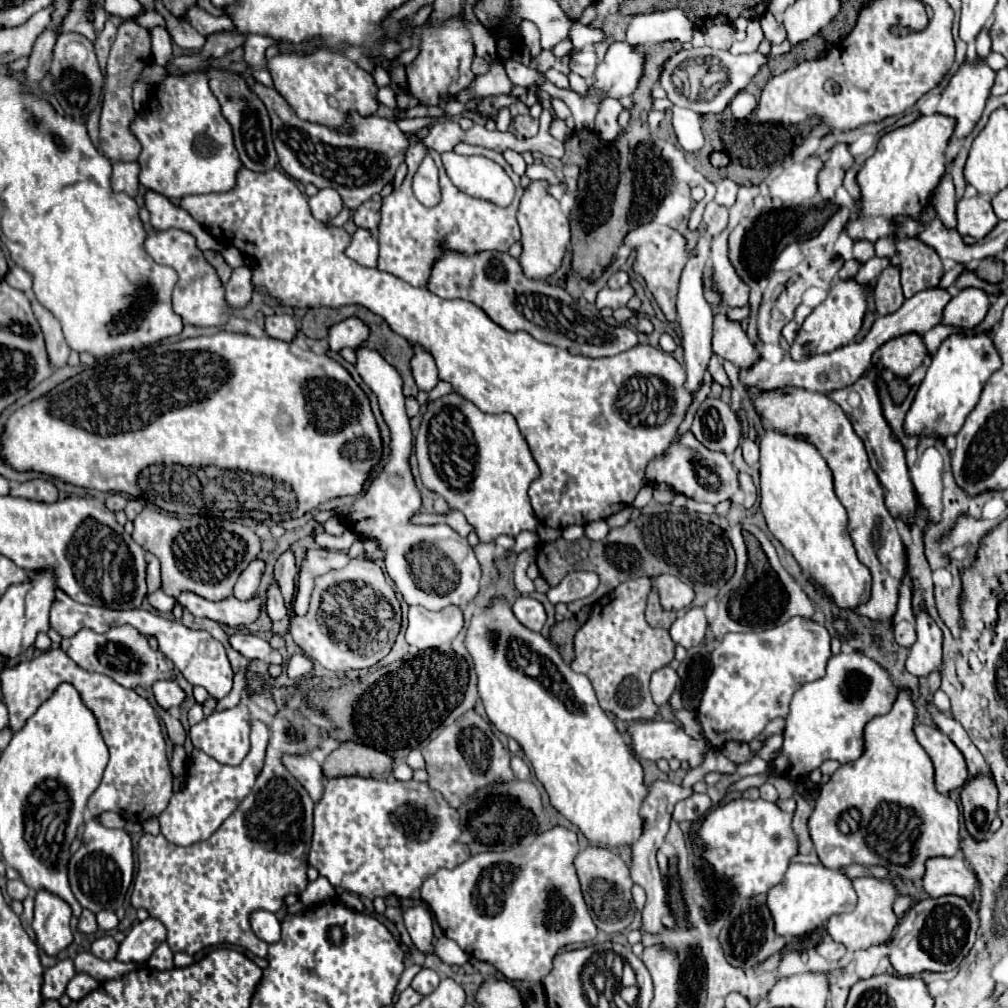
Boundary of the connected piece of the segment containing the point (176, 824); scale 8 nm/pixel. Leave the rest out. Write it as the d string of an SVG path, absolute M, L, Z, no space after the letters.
M253 721L251 751L239 765L219 765L213 757L209 757L201 749L193 749L193 753L187 759L187 775L183 789L179 789L171 797L169 807L159 815L161 833L171 843L181 847L209 839L221 827L221 823L237 809L243 797L247 797L247 793L251 791L257 775L263 769L267 743L269 743L269 729L261 721Z

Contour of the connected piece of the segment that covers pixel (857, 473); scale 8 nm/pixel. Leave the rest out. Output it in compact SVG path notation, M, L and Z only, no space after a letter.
M783 387L777 391L749 389L749 395L761 417L767 419L773 429L807 437L829 463L829 469L835 477L835 487L839 491L839 499L849 513L849 533L857 549L857 557L865 567L869 567L873 575L873 589L869 601L857 605L853 613L869 617L871 621L893 623L893 617L897 613L899 585L907 567L905 547L897 533L895 519L889 515L883 503L883 489L869 465L865 445L853 431L851 421L847 419L843 409L823 393L807 393L799 387Z

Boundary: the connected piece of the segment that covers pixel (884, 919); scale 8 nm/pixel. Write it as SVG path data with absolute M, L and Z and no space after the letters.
M873 877L853 879L853 885L855 885L855 893L857 893L855 909L851 913L841 913L841 915L831 917L825 925L825 929L833 941L843 943L849 951L859 951L859 949L867 949L873 945L881 945L891 937L895 925L899 923L897 915L893 913L893 901L897 897L897 889L893 883L877 881Z

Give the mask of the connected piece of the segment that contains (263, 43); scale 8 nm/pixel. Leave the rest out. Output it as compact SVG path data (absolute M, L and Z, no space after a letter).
M249 35L245 41L245 61L253 69L255 81L263 85L273 85L269 73L265 71L265 51L270 46L276 46L277 42L270 37L261 35Z

